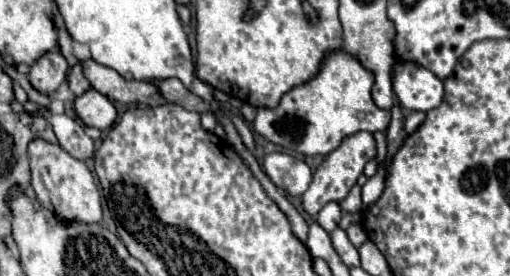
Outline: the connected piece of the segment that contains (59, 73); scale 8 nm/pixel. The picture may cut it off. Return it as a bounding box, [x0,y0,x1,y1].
[28,52,66,94]

